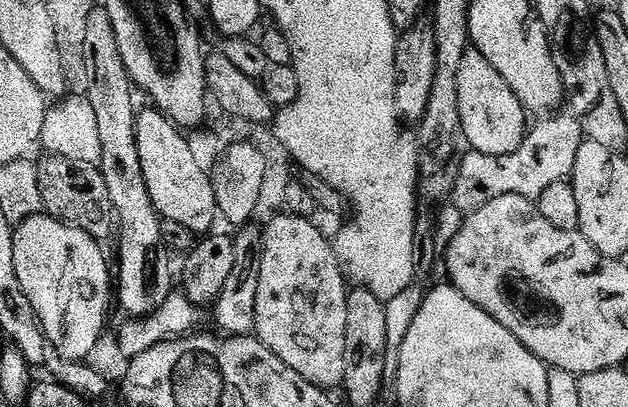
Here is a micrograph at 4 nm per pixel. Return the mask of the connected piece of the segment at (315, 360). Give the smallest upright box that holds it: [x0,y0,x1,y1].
[256,219,351,391]

